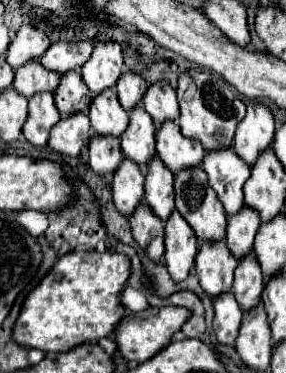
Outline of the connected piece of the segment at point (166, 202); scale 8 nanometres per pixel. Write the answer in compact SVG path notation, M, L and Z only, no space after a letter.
M159 156L147 166L145 174L145 202L155 212L157 218L167 222L175 210L175 190L173 174L163 166Z

